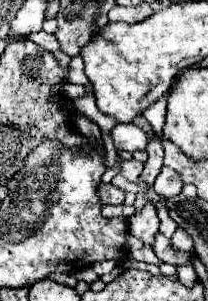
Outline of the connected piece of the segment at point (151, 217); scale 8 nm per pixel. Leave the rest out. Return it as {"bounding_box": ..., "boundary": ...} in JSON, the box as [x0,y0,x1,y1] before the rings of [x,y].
{"bounding_box":[128,204,158,246],"boundary":[[[146,204],[142,210],[134,212],[128,218],[130,224],[130,234],[144,240],[144,246],[150,246],[154,242],[154,236],[158,232],[158,216],[156,216],[156,206],[154,204]]]}

